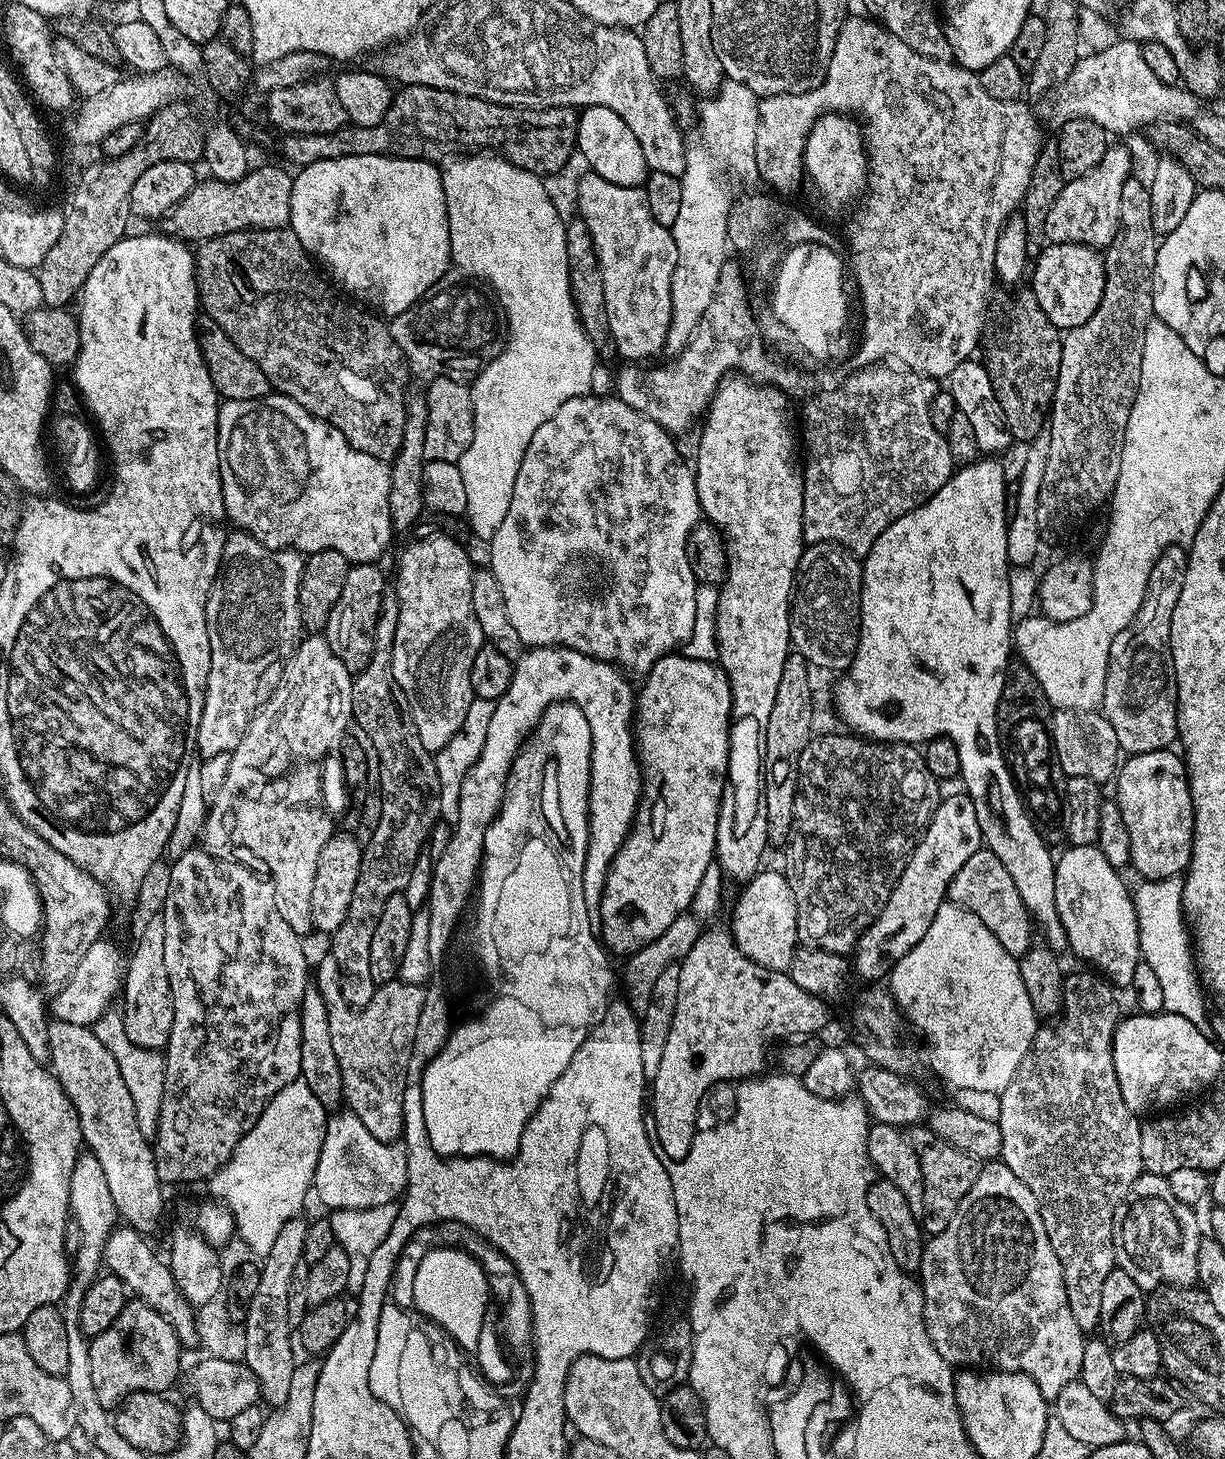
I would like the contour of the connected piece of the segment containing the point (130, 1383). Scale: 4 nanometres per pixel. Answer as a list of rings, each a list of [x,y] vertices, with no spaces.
[[[139,1298],[129,1299],[128,1304],[118,1314],[118,1318],[102,1334],[91,1337],[89,1346],[89,1370],[97,1400],[106,1410],[115,1409],[136,1392],[167,1393],[167,1388],[176,1380],[180,1372],[180,1352],[182,1341],[174,1334],[170,1322],[158,1314],[149,1304]]]

